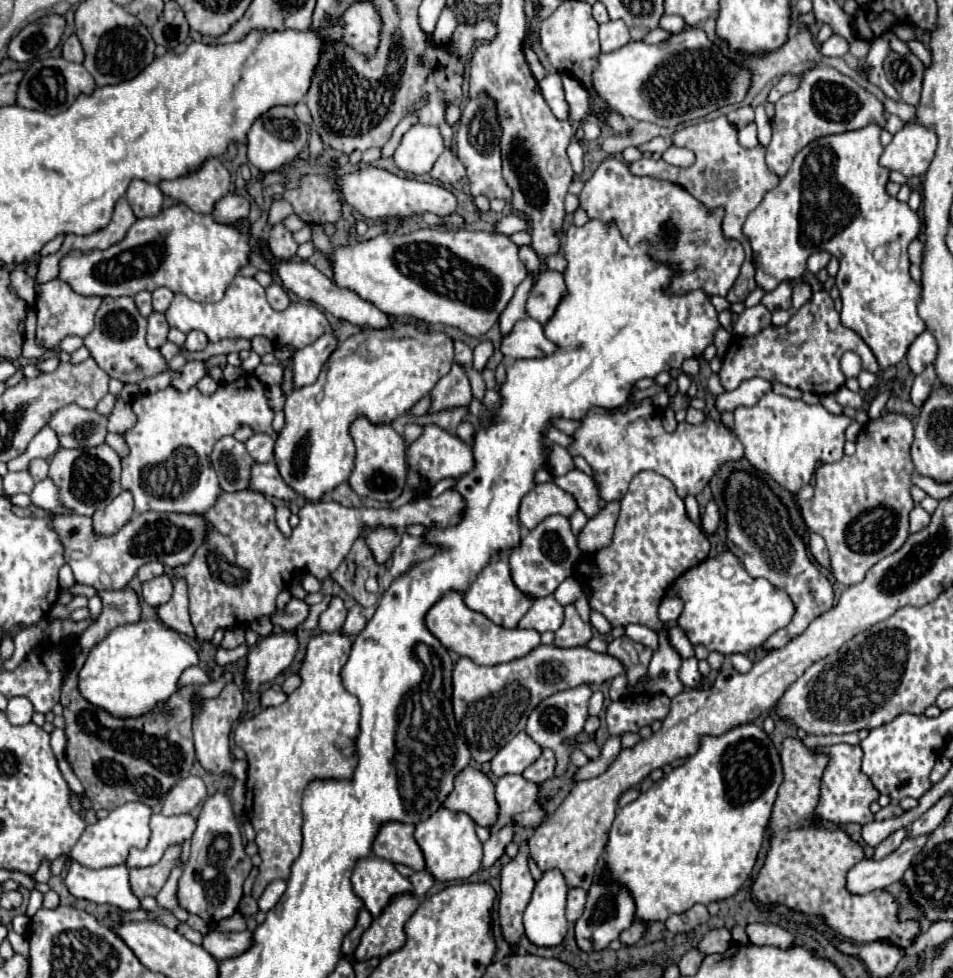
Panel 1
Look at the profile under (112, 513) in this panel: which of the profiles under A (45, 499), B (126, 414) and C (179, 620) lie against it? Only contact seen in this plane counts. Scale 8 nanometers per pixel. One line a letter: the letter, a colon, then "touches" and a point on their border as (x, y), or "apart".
A: apart
B: apart
C: apart

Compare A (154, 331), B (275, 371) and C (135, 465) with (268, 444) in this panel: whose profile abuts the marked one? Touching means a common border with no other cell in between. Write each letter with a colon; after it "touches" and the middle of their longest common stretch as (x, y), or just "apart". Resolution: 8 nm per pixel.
A: apart
B: apart
C: touches (262, 432)

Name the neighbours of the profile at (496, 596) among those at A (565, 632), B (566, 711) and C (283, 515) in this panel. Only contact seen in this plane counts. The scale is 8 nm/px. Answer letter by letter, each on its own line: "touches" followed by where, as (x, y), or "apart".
A: apart
B: apart
C: apart

